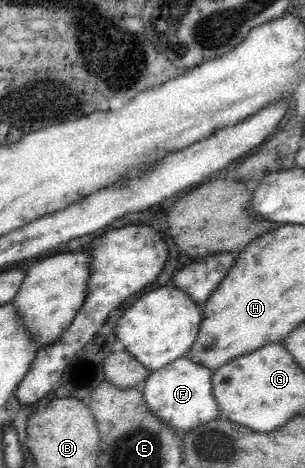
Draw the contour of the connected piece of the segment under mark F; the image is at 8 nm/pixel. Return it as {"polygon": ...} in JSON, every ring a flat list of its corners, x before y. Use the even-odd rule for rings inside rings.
{"polygon":[[183,356,165,365,165,368,149,373,148,378,140,385,148,411,180,436,213,422,213,419,219,418,220,411,212,394,212,372,199,362]]}

